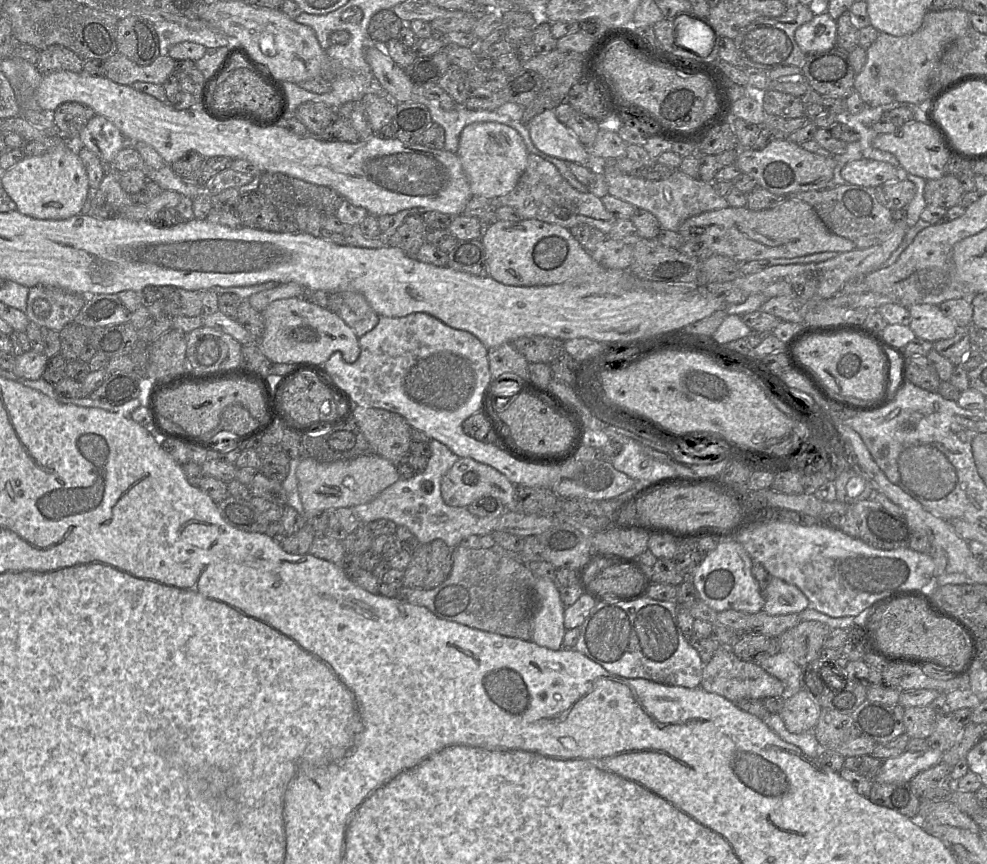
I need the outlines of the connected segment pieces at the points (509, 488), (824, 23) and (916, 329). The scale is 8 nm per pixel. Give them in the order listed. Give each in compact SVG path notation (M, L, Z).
M459 458L441 480L441 496L445 504L453 507L467 507L478 498L490 495L499 499L506 511L516 510L516 486L496 469L472 458Z
M817 6L813 18L795 32L795 39L806 53L829 50L836 46L837 23L824 9Z
M917 304L908 309L911 316L909 327L917 338L934 343L952 338L958 331L955 323L938 305Z

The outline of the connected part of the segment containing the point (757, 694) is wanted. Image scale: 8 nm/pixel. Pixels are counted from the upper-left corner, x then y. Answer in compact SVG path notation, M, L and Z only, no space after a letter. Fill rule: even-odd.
M719 646L711 659L705 661L699 688L717 694L732 703L746 699L784 697L784 685L780 680L767 673L758 663L739 659L731 650L731 646Z

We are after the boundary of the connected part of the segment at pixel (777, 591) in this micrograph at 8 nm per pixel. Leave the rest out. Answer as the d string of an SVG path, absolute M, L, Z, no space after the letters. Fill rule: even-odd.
M772 577L765 591L763 611L769 615L800 613L809 606L809 600L796 586Z

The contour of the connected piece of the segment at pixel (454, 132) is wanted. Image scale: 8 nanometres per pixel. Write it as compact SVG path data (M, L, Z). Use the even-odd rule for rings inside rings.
M423 100L430 111L432 122L443 127L445 132L444 149L456 153L459 147L460 134L464 127L476 122L499 122L515 129L523 138L529 153L540 155L534 146L527 124L514 121L510 117L490 110L470 110L463 105L456 105L451 110L443 109L436 100Z

